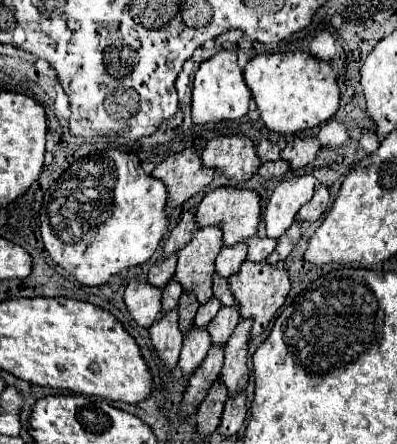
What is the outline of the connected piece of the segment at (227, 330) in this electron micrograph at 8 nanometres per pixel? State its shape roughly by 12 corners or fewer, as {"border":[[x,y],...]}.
{"border":[[237,306],[221,308],[207,326],[211,342],[225,346],[239,324]]}

